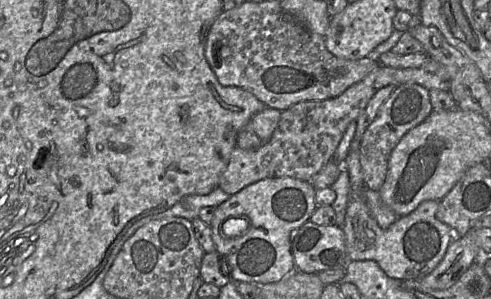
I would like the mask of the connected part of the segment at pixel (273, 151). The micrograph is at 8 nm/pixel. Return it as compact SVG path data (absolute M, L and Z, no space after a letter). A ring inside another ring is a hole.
M427 57L419 68L389 68L380 66L339 96L322 101L303 101L281 111L279 123L269 141L257 149L235 147L218 188L230 196L244 187L266 178L291 177L309 181L333 157L349 124L356 121L370 99L381 88L405 83L419 84L428 91L450 92L450 76L436 60Z

